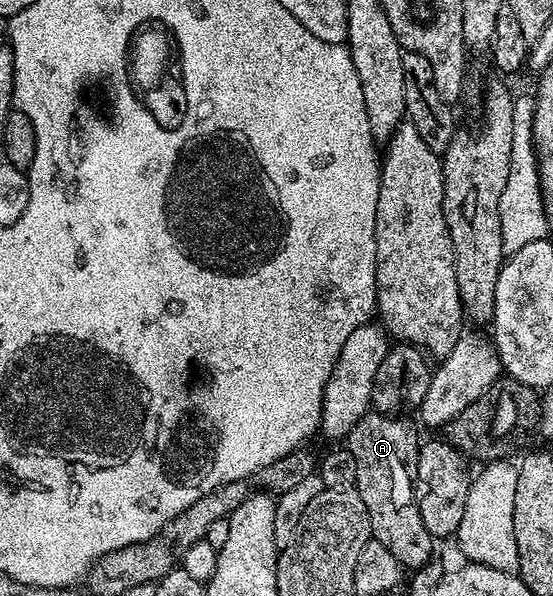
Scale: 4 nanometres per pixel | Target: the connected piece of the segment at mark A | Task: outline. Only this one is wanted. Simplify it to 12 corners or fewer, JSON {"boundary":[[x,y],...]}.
{"boundary":[[370,410],[350,431],[355,491],[378,540],[416,570],[419,518],[417,432]]}

